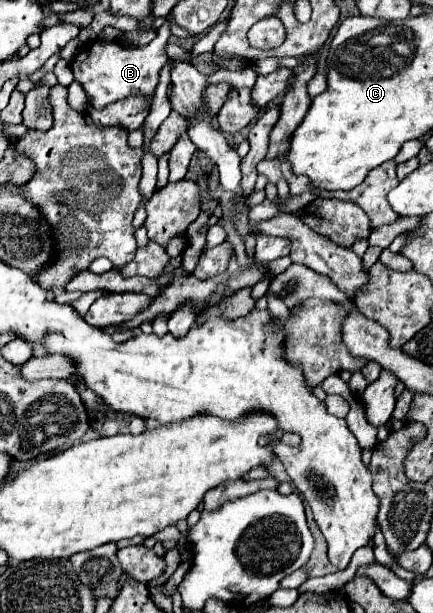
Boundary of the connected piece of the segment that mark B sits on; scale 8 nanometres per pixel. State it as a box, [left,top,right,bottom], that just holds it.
[72,24,170,110]

